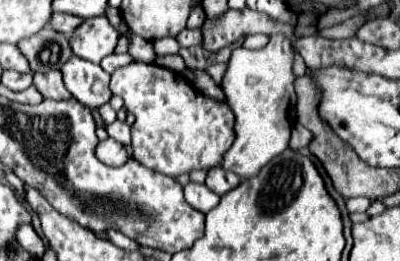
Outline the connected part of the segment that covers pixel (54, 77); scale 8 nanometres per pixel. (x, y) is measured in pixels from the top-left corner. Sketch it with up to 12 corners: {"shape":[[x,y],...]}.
{"shape":[[61,71],[33,75],[33,85],[49,99],[69,99]]}

